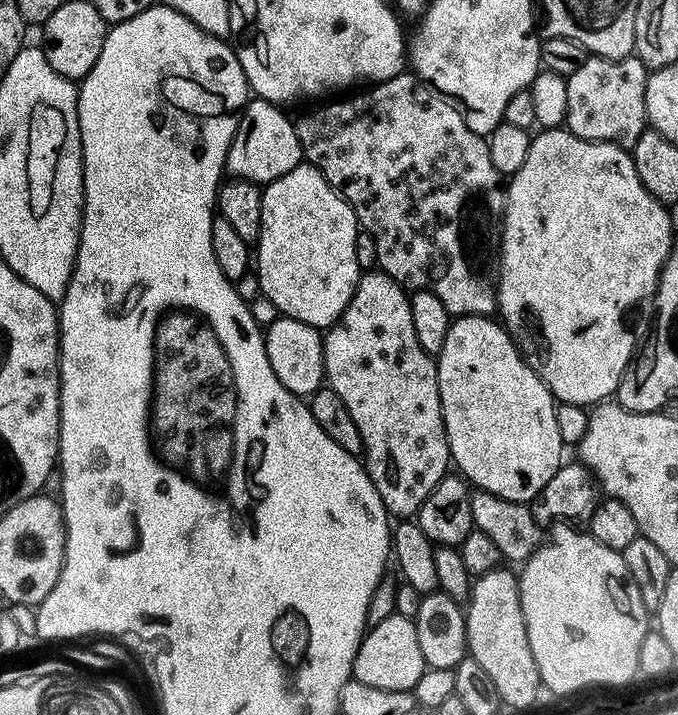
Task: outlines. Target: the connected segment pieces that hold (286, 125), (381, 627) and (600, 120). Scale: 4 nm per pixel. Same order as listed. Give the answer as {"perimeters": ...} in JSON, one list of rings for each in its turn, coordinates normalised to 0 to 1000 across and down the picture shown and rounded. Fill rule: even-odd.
{"perimeters":[[[[367,138],[354,159],[351,182],[342,194],[336,220],[330,228],[335,245],[350,252],[367,252],[385,260],[428,243],[448,224],[445,199],[440,199],[432,164],[425,164],[417,150],[395,140]]],[[[571,859],[562,871],[538,883],[537,897],[522,920],[519,943],[528,954],[540,954],[540,959],[558,959],[558,965],[605,968],[612,964],[617,948],[622,948],[627,933],[622,903],[617,903],[612,867]]],[[[885,76],[869,77],[867,85],[836,106],[835,178],[860,196],[886,196],[931,208],[953,178],[953,115],[957,97],[937,76],[909,84],[889,84]]]]}

